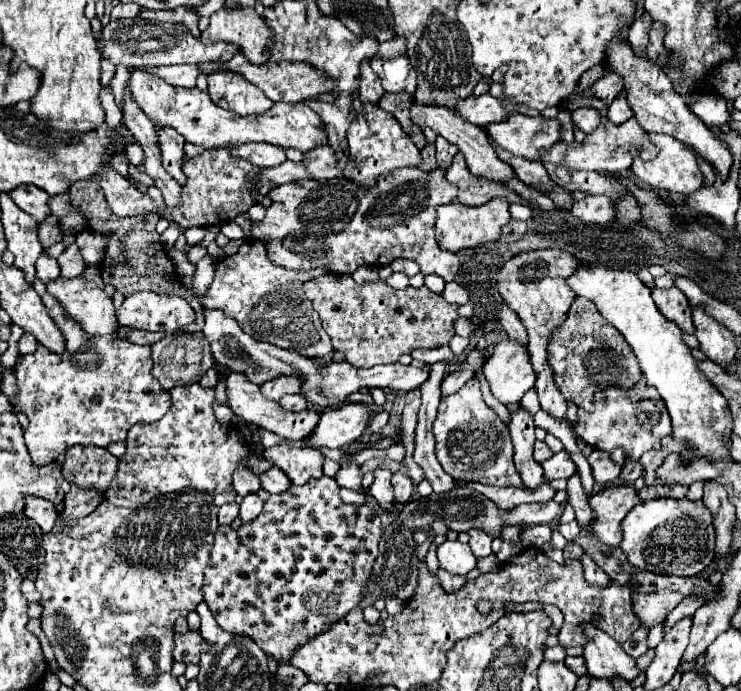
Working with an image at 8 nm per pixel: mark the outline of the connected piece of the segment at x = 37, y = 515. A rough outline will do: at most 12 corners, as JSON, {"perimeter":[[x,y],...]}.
{"perimeter":[[25,496],[23,514],[43,532],[55,526],[55,506],[49,500]]}

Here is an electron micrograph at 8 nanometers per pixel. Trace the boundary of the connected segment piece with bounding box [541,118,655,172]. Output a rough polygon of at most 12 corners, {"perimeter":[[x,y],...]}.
{"perimeter":[[631,118],[605,122],[583,144],[557,142],[541,162],[623,172],[655,156]]}

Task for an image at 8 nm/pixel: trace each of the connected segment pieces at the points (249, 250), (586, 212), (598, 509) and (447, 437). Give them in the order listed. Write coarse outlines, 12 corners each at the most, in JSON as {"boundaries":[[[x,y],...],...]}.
{"boundaries":[[[261,242],[225,256],[205,294],[169,248],[181,284],[255,340],[333,354],[301,284],[321,270],[269,262]],[[587,196],[569,212],[585,224],[607,224],[615,214],[607,196]],[[611,486],[589,498],[589,534],[619,546],[621,520],[641,504],[631,486]],[[479,378],[441,398],[437,460],[455,480],[523,486]]]}

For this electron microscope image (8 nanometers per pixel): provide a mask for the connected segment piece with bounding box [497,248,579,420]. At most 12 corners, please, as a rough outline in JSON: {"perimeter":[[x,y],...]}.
{"perimeter":[[531,250],[499,270],[497,292],[529,334],[541,410],[563,420],[547,342],[575,292],[571,252]]}

